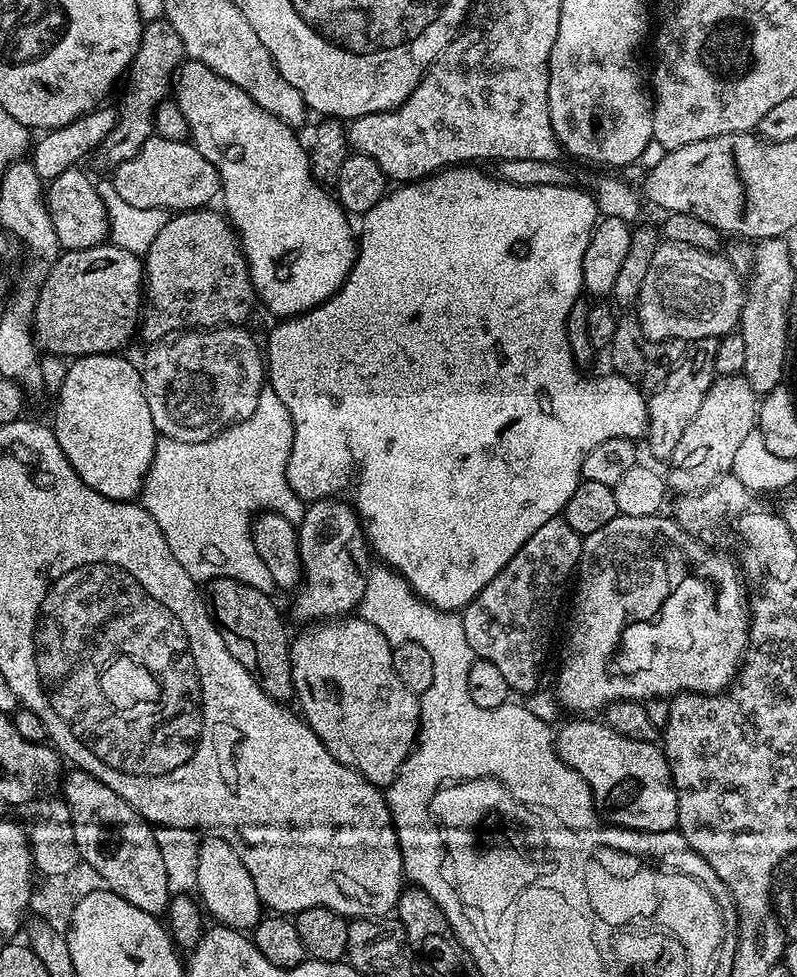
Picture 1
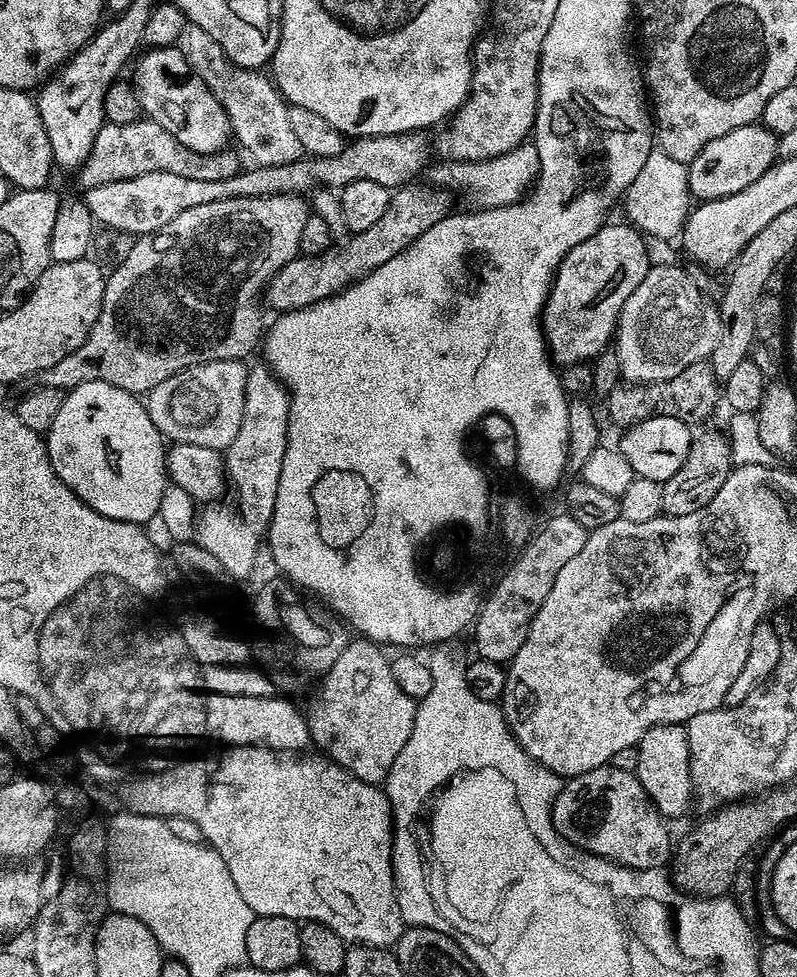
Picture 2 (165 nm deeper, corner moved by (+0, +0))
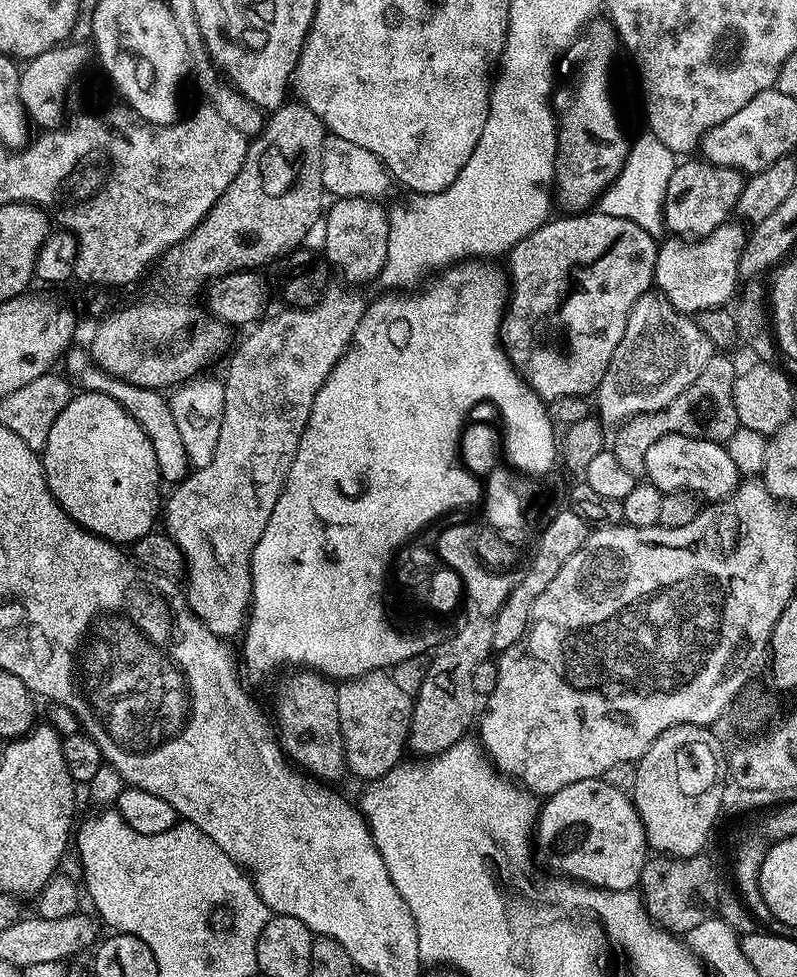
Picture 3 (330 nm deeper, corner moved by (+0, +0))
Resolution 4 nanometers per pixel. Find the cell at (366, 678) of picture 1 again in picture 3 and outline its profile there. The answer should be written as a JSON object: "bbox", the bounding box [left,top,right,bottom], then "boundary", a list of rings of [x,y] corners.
{"bbox":[337,671,413,781],"boundary":[[[387,671],[367,672],[356,676],[353,680],[343,681],[337,687],[338,718],[342,726],[344,739],[344,762],[349,773],[361,776],[361,781],[377,780],[385,776],[391,768],[401,763],[400,751],[406,748],[408,735],[411,730],[413,697],[402,694],[398,690],[394,678]]]}

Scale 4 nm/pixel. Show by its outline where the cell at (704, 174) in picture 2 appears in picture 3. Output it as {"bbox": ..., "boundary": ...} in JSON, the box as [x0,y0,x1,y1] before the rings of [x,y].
{"bbox":[665,158,745,238],"boundary":[[[703,158],[692,160],[689,164],[677,163],[670,174],[670,182],[666,182],[665,229],[676,238],[709,236],[718,226],[729,223],[745,181],[735,168],[710,164]]]}

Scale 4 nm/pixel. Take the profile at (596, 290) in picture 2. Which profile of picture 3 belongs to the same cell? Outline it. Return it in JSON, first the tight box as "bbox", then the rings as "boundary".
{"bbox":[500,210,657,402],"boundary":[[[588,210],[583,214],[564,214],[561,220],[549,219],[534,234],[522,238],[514,247],[506,253],[506,275],[510,281],[510,295],[508,307],[504,313],[504,319],[500,321],[500,343],[504,353],[508,355],[508,361],[512,363],[516,373],[524,383],[529,384],[547,402],[554,398],[566,398],[567,396],[587,397],[595,393],[599,388],[606,370],[610,366],[610,358],[614,358],[614,350],[618,350],[618,342],[622,342],[622,334],[626,334],[626,322],[630,318],[630,310],[642,294],[646,294],[653,287],[656,278],[656,250],[657,241],[642,226],[630,222],[626,218],[614,218],[610,214],[599,210]]]}

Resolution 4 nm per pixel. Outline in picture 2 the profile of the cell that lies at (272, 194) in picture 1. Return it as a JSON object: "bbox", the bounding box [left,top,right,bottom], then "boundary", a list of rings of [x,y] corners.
{"bbox":[130,46,230,152],"boundary":[[[176,46],[149,47],[147,51],[144,57],[141,55],[135,61],[136,73],[130,76],[143,115],[158,122],[158,126],[166,129],[179,144],[192,152],[225,151],[230,143],[227,114],[214,94],[195,75],[185,53]]]}

